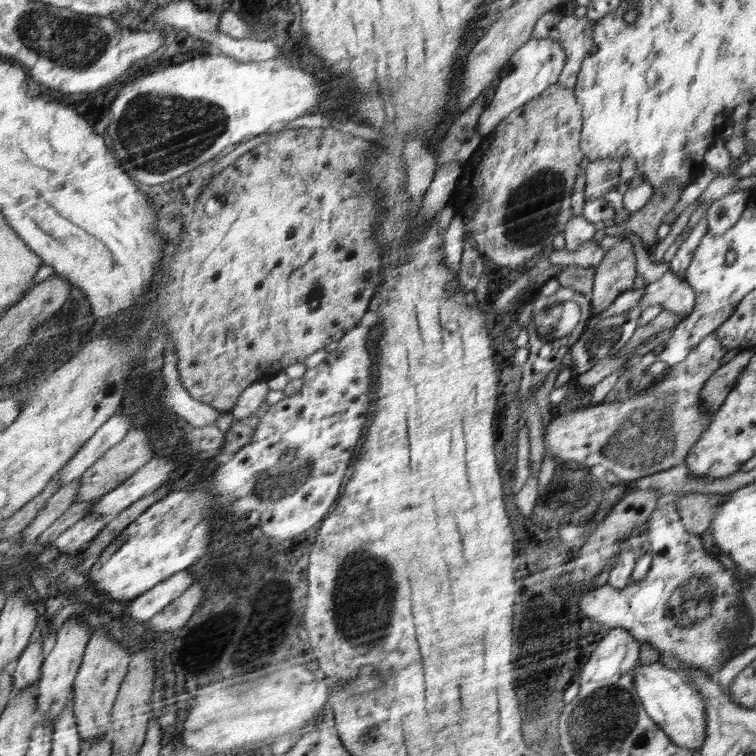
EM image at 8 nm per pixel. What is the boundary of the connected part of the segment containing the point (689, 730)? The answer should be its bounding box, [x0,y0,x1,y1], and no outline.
[633,662,708,750]

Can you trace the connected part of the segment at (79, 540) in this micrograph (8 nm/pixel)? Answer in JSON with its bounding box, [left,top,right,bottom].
[52,515,110,556]

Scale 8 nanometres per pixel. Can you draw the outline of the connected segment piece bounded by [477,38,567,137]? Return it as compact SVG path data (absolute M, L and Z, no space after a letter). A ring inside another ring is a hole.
M530 38L527 42L524 42L508 61L510 71L499 79L486 108L480 113L480 118L477 120L479 135L486 136L514 109L524 106L552 84L559 82L561 72L566 66L566 59L566 52L564 52L560 43L550 38Z

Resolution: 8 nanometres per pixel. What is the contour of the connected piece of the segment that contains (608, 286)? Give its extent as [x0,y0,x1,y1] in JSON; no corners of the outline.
[591,236,636,316]

